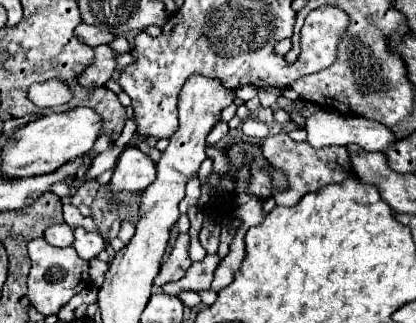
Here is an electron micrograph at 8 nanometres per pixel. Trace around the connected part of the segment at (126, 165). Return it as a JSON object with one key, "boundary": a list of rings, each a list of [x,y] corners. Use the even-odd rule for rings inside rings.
{"boundary":[[[127,146],[117,162],[117,168],[111,176],[109,190],[111,194],[119,194],[123,190],[135,192],[145,190],[155,180],[155,162],[145,156],[139,148]]]}

